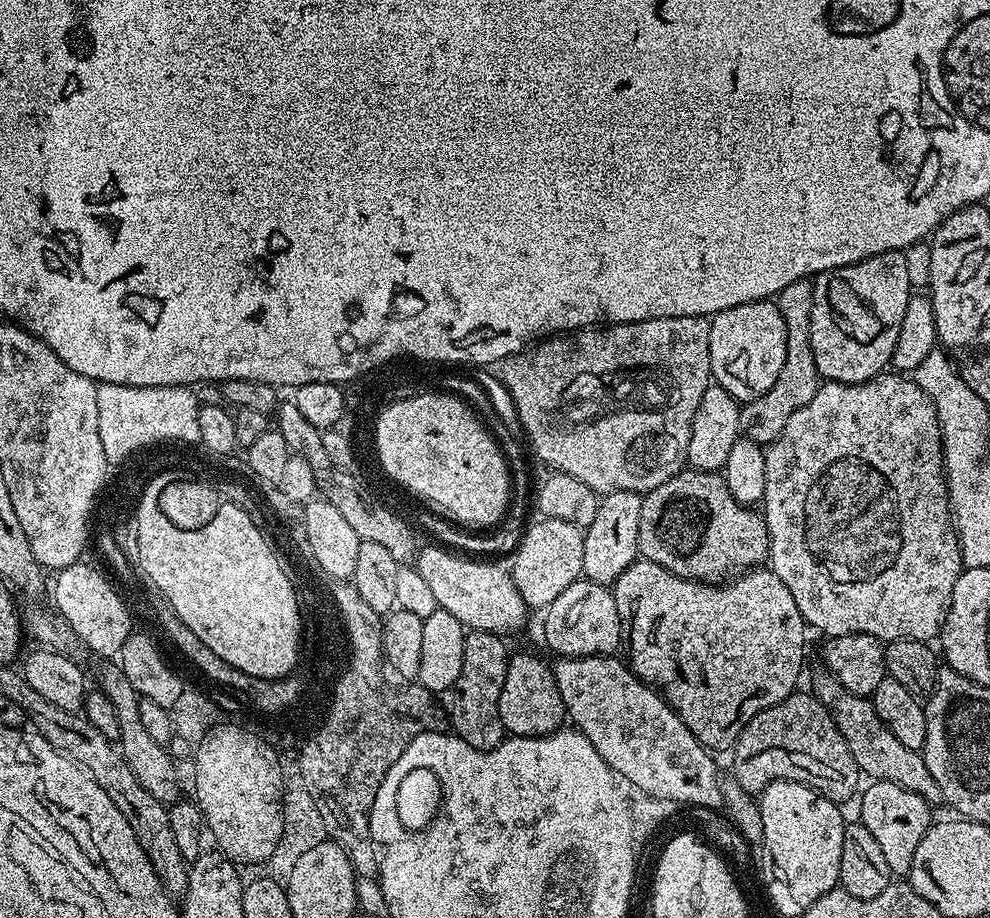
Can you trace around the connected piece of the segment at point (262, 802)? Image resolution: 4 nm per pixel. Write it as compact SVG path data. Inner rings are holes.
M234 723L218 725L195 745L196 752L196 796L195 803L204 815L211 820L211 839L216 839L215 847L237 865L260 864L271 861L273 845L280 832L280 776L276 769L276 760L264 744L253 736L237 731Z

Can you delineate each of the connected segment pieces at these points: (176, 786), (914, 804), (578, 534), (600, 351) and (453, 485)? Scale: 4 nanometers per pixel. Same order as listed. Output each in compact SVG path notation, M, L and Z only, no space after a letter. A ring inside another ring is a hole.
M102 662L98 668L98 684L99 691L106 694L114 705L114 710L117 711L118 726L119 726L119 741L118 747L126 758L127 764L133 770L138 782L153 794L154 798L166 805L170 806L179 801L180 793L180 778L174 764L169 756L170 753L165 747L155 742L146 731L140 720L140 697L126 679L125 672L116 662Z
M878 780L867 785L869 788L863 789L860 800L859 823L874 834L874 839L878 841L878 846L882 850L882 855L886 858L886 866L890 866L893 877L907 877L910 866L914 866L914 854L918 851L918 842L926 834L928 827L934 823L934 815L930 809L929 801L924 800L914 790L908 790L898 786L894 782Z
M536 518L523 531L523 536L511 557L510 571L514 586L518 586L518 594L527 602L529 609L546 610L575 580L581 579L582 550L584 549L584 533L570 522Z
M675 316L674 318L650 318L642 322L630 322L629 324L605 324L603 326L589 326L567 334L557 334L547 337L539 342L533 343L531 347L522 352L515 352L506 358L498 361L498 375L505 384L506 390L510 392L514 406L517 408L517 418L521 422L523 435L528 435L528 440L532 443L532 448L536 451L536 456L544 464L549 464L549 469L570 474L570 478L578 478L578 482L586 482L590 490L597 494L607 494L610 492L639 492L641 494L654 490L662 486L670 478L674 478L679 472L685 471L688 462L688 447L690 446L690 426L694 422L694 410L698 410L698 402L702 402L702 394L706 394L709 384L713 383L712 367L710 366L710 320L707 316Z
M426 396L424 399L407 400L407 403L396 404L396 407L388 409L382 417L382 455L388 472L398 472L398 479L409 493L421 496L425 505L440 502L446 506L443 518L453 525L468 530L488 530L499 525L509 511L509 463L481 417L469 416L456 400Z

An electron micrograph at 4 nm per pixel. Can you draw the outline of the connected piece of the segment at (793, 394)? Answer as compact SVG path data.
M811 279L790 282L774 298L774 303L786 322L786 362L774 378L774 386L762 398L747 401L740 410L740 431L743 439L767 446L780 436L794 410L800 410L814 398L822 383L818 366L814 366L814 350L810 350L810 314L814 306L814 283Z

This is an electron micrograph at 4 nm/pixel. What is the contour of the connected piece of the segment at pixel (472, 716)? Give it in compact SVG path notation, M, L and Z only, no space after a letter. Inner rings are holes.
M469 631L462 648L462 674L458 674L458 682L454 682L452 691L446 696L446 716L450 728L452 724L451 731L478 750L494 750L494 746L506 739L504 723L498 710L510 655L510 649L504 644L507 644L505 637Z

